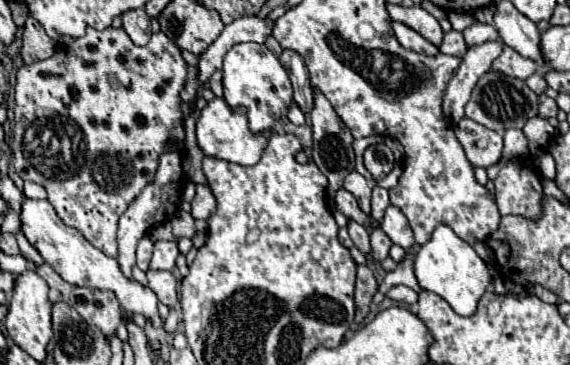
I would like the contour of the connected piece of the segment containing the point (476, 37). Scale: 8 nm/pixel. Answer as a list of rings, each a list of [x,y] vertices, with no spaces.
[[[472,24],[464,30],[464,40],[468,46],[476,46],[488,40],[498,40],[498,32],[494,26],[488,26],[488,24]]]

